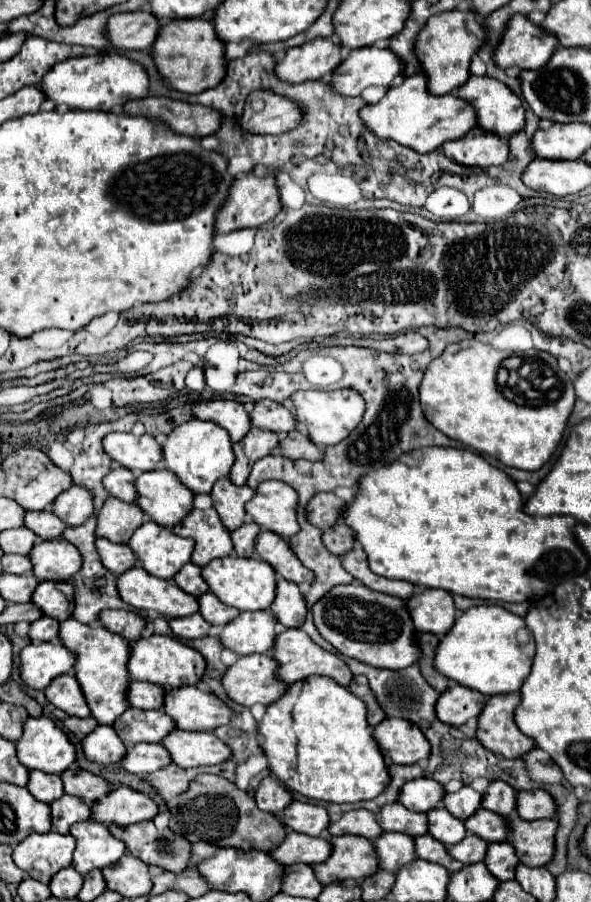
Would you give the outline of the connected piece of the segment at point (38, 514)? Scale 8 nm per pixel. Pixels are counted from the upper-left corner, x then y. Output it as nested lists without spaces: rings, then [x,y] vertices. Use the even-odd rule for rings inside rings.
[[[27,511],[25,513],[25,527],[35,531],[41,539],[57,539],[63,535],[67,525],[51,511]]]

